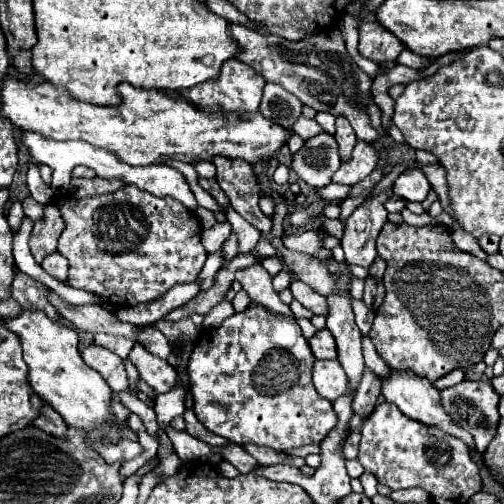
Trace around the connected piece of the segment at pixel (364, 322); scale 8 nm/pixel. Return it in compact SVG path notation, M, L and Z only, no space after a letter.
M353 299L353 311L355 311L355 323L357 323L359 331L361 331L361 337L367 337L371 325L373 325L373 315L375 315L375 313L371 313L371 311L365 307L363 301L355 301L355 299Z

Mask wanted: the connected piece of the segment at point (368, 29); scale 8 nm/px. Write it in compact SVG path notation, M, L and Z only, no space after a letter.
M361 21L359 25L359 53L377 65L395 61L405 45L377 21Z

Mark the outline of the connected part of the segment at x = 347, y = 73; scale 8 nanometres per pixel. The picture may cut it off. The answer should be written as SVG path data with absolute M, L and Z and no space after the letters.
M231 23L231 35L239 47L243 47L243 55L237 55L237 59L255 67L255 71L259 71L265 81L279 83L289 93L299 97L303 105L309 105L315 111L345 117L359 141L373 145L379 139L379 133L373 129L367 115L373 79L351 59L339 29L311 35L311 39L305 39L303 43L283 43L283 39L275 39L275 35L263 35L235 23Z

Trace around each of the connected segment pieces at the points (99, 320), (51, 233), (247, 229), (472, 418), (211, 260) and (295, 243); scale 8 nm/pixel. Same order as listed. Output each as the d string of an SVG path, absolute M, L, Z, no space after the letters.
M55 291L47 293L49 303L59 311L63 319L67 319L71 325L75 325L81 331L89 333L109 333L109 335L127 335L133 337L139 333L137 325L121 323L113 313L105 311L101 305L71 305L63 301Z
M57 203L45 205L43 219L35 221L29 235L29 249L37 263L41 263L51 251L57 251L57 239L65 229L65 221L57 209Z
M231 207L227 209L227 221L231 223L233 233L237 235L237 243L239 243L239 249L237 251L239 253L251 253L251 249L259 241L261 233L251 223L247 223L237 211L233 211Z
M467 379L455 387L443 389L441 399L443 399L443 407L447 407L447 411L451 411L451 417L455 419L455 423L459 423L459 427L463 427L465 431L471 431L471 435L475 437L477 449L485 451L489 447L491 439L497 435L497 425L499 425L497 403L499 403L501 395L489 383Z
M219 249L219 251L209 253L209 257L207 257L207 261L205 261L205 267L203 267L203 271L201 271L199 279L215 277L215 275L219 273L219 269L223 267L223 263L225 263L225 253L223 253L221 249Z
M303 231L303 233L287 235L283 237L283 247L297 253L305 253L305 255L315 255L315 257L323 255L319 231Z

